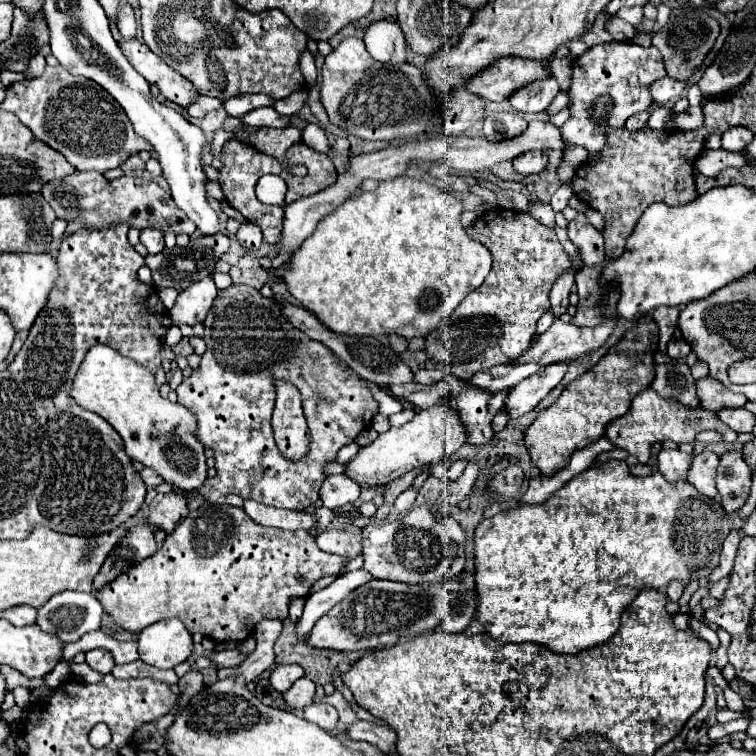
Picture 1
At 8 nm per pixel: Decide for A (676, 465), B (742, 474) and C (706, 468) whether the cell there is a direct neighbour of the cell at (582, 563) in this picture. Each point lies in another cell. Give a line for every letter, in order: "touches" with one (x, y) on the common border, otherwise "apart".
A: touches (668, 480)
B: touches (723, 508)
C: touches (700, 492)

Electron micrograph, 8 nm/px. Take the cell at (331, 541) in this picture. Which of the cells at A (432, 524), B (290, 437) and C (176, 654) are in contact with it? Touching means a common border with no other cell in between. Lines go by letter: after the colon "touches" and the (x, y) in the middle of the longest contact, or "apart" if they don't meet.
A: touches (361, 541)
B: apart
C: apart

